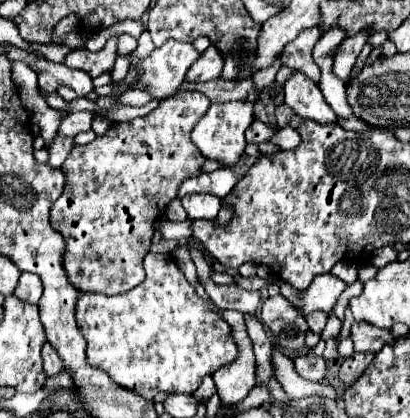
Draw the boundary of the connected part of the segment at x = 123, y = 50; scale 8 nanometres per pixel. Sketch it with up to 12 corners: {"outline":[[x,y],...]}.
{"outline":[[129,34],[117,40],[117,56],[127,56],[137,48],[137,40]]}

